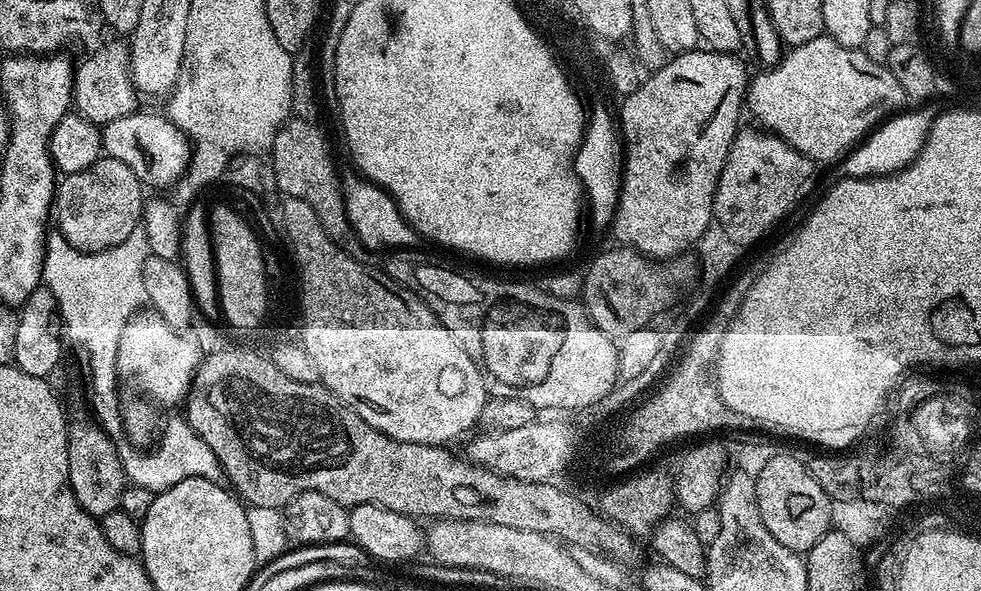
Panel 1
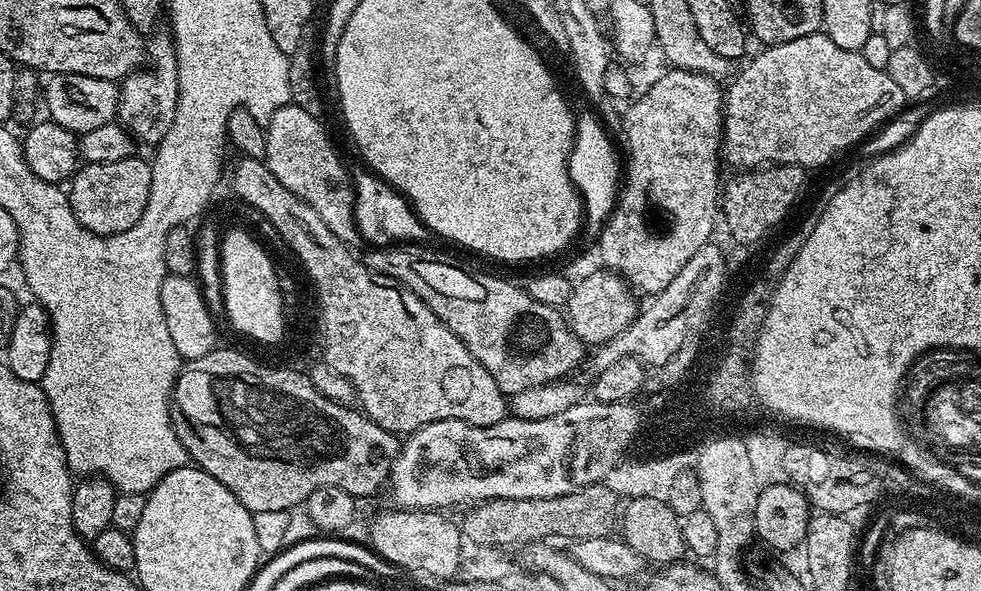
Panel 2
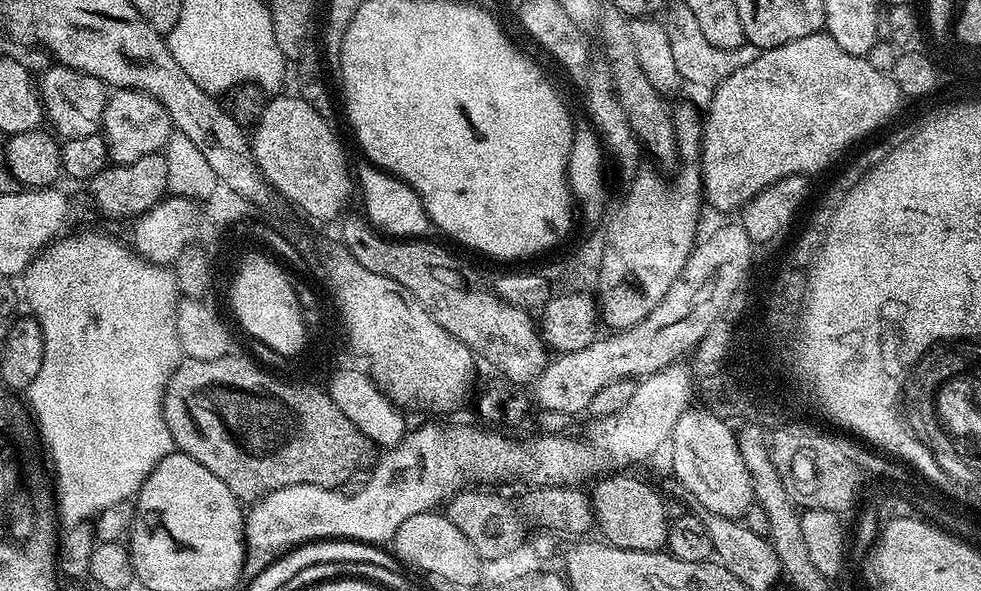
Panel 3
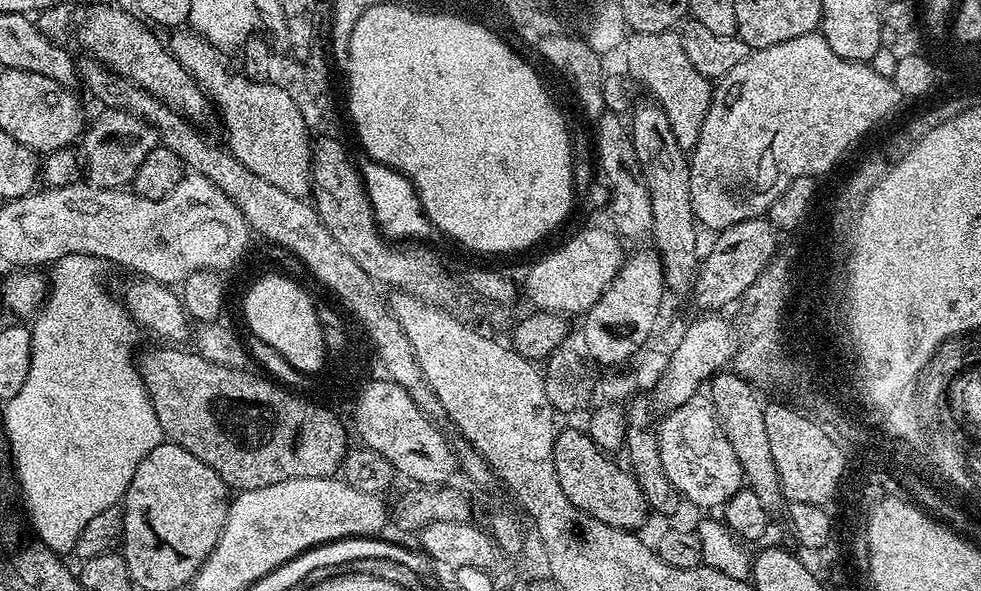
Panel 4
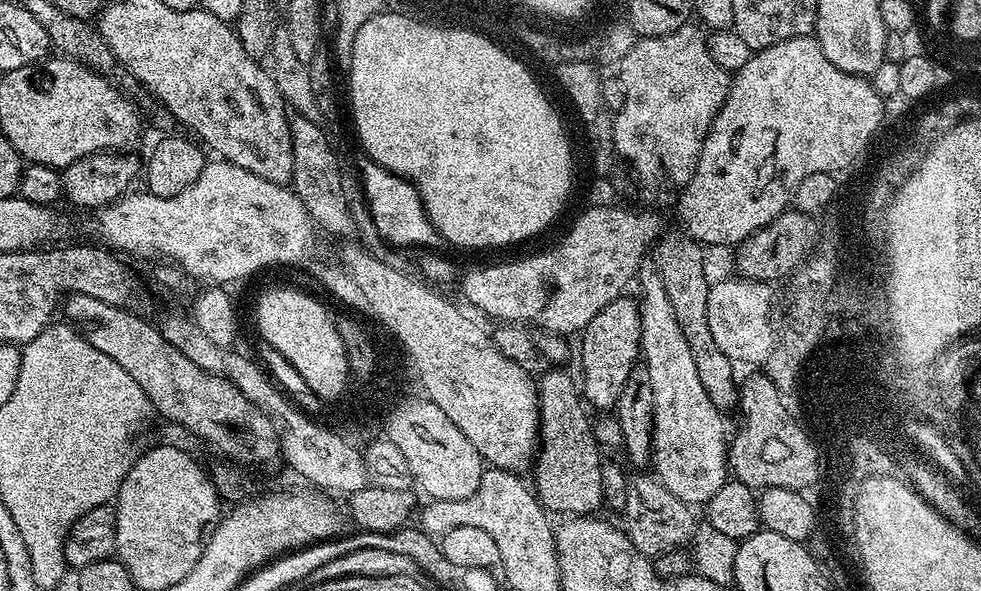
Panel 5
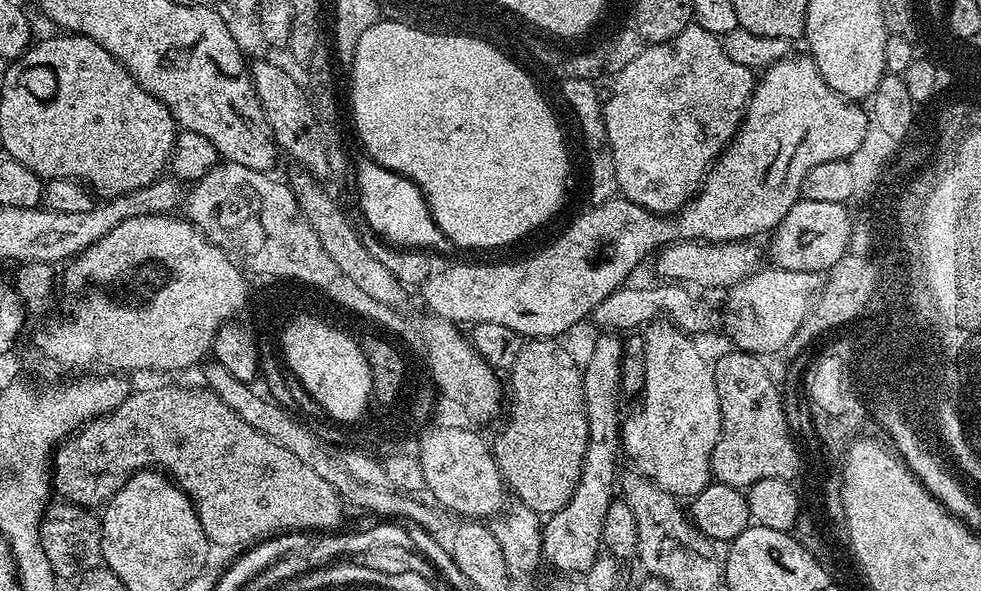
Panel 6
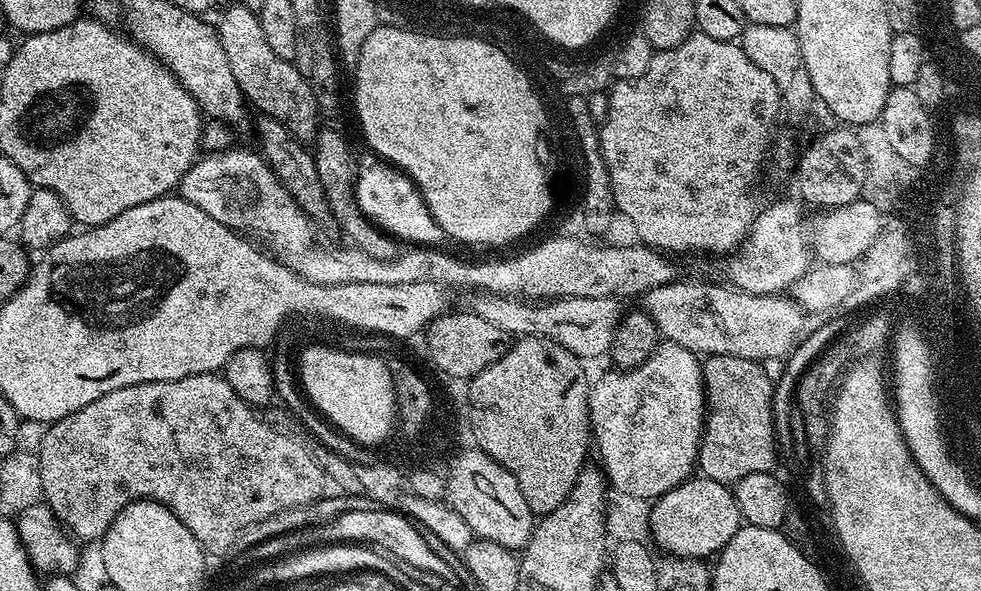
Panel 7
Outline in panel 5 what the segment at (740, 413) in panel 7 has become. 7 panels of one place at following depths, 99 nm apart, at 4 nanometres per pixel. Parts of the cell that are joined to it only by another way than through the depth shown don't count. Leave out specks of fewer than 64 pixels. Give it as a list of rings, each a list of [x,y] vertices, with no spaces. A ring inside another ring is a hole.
[[[765,374],[752,376],[748,381],[739,385],[740,399],[738,401],[739,411],[744,414],[744,421],[740,424],[736,436],[731,437],[728,445],[728,466],[731,475],[741,480],[746,486],[753,490],[763,490],[770,487],[784,487],[788,485],[806,485],[816,474],[816,456],[812,451],[812,445],[804,440],[800,428],[793,423],[794,412],[784,405],[785,397],[776,388],[774,382]]]

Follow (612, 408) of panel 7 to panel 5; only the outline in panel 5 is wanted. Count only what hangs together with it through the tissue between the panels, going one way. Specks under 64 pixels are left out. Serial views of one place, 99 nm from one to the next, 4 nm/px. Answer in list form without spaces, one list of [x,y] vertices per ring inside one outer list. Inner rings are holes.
[[[648,258],[641,263],[639,284],[640,350],[643,363],[650,370],[650,382],[654,382],[654,434],[650,459],[656,463],[654,472],[660,483],[675,498],[689,506],[704,506],[730,479],[730,436],[724,433],[721,409],[710,402],[710,394],[706,394],[706,386],[702,386],[698,378],[690,342],[686,342],[686,334],[682,334],[682,326],[678,326],[674,318],[674,306],[670,306],[655,259]]]

